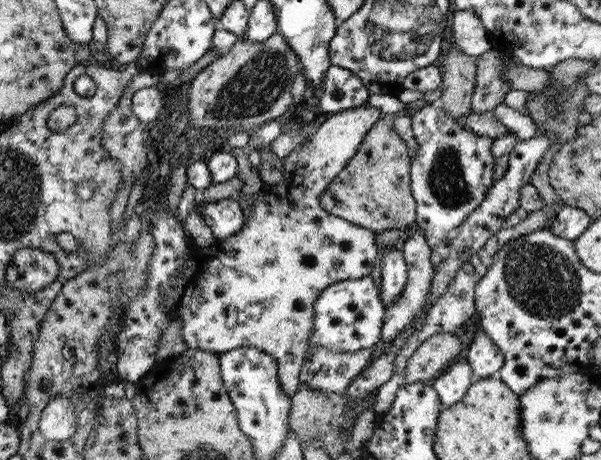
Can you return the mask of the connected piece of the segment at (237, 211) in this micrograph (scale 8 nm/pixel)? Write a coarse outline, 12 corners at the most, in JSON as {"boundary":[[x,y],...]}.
{"boundary":[[232,198],[205,202],[199,211],[214,236],[239,233],[246,222]]}

